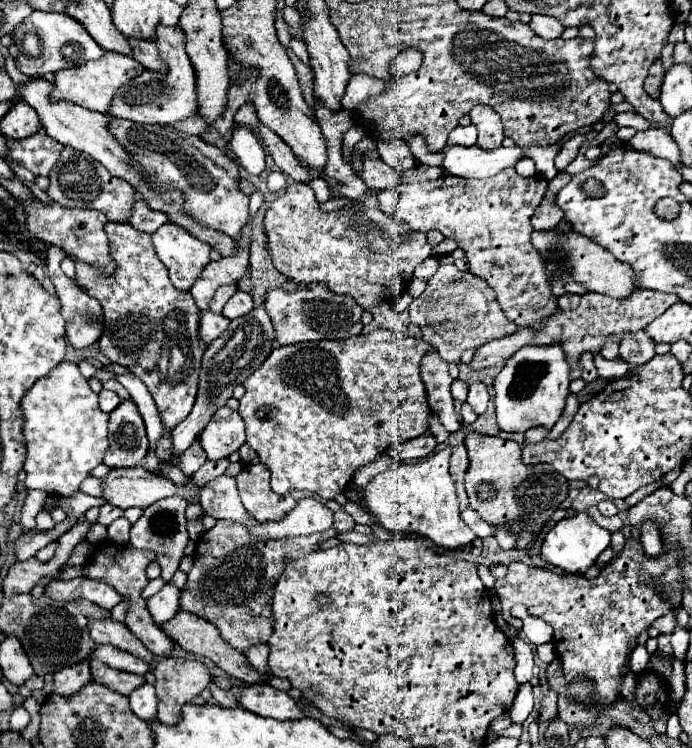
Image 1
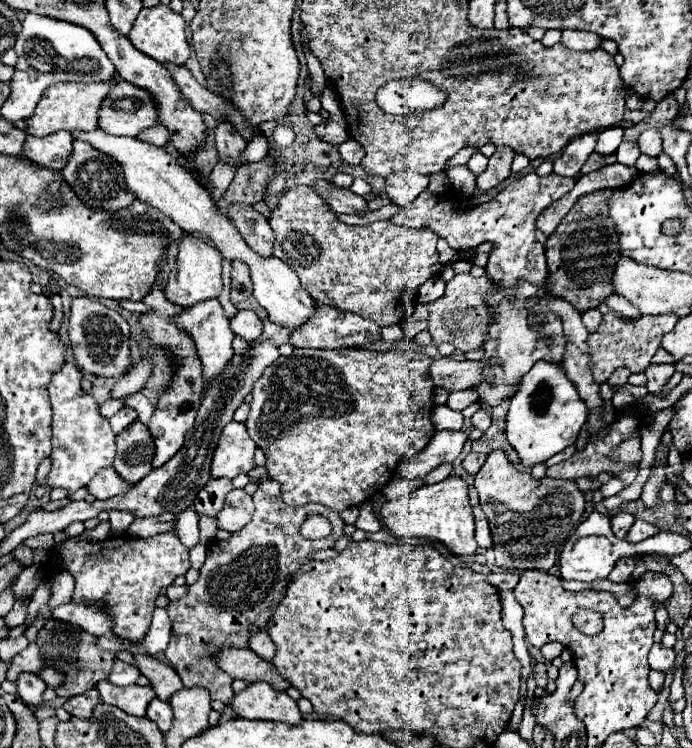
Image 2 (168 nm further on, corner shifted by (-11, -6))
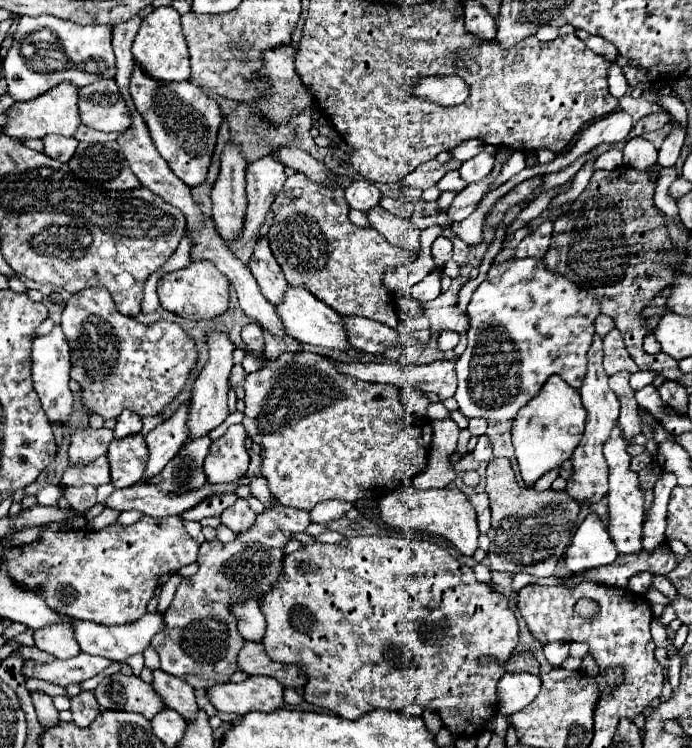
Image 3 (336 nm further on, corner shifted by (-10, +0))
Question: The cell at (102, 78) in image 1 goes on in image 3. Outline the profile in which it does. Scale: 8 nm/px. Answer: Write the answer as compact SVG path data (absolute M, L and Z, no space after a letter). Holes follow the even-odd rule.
M62 82L54 86L54 90L48 90L46 94L30 100L30 102L16 102L6 112L8 124L4 126L4 132L10 138L22 140L22 138L44 138L48 134L62 134L62 136L74 136L78 126L82 124L78 118L78 86L72 82Z

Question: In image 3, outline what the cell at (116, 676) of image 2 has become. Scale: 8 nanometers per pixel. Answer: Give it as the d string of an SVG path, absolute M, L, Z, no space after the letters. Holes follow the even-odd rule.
M80 652L78 656L74 656L70 660L54 660L50 664L26 660L22 672L26 678L34 676L34 678L42 678L52 684L58 684L58 686L68 686L68 684L82 682L82 680L88 680L88 678L100 674L110 664L112 662L102 656L92 656L92 654Z

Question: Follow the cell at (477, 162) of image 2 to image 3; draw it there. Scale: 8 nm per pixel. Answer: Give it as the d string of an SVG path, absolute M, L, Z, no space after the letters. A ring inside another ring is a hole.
M468 140L468 142L462 142L460 146L456 146L454 150L452 150L452 154L454 154L454 158L458 158L458 160L470 160L470 158L474 158L476 154L480 154L480 144L474 144L476 140Z

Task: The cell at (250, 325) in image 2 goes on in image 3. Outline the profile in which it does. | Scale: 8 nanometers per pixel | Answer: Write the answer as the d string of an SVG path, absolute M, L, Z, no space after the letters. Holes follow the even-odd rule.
M250 322L250 324L246 324L244 328L242 328L242 340L244 340L244 344L250 348L250 352L252 354L256 354L256 356L264 356L262 352L264 352L264 334L262 334L264 330L262 330L262 326L258 326L258 322Z

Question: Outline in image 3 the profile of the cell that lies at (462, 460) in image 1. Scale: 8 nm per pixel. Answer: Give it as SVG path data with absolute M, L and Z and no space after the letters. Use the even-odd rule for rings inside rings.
M486 436L478 438L478 444L476 444L474 452L472 452L472 458L476 462L488 462L488 460L492 460L492 446L490 446L490 440Z

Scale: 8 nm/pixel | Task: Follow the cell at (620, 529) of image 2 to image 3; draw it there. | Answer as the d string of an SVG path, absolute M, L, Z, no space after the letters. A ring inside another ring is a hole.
M614 426L608 442L604 444L604 456L609 466L608 474L608 504L610 504L610 520L608 520L608 532L614 540L618 552L622 554L634 554L642 550L642 522L644 522L644 498L638 490L639 481L636 472L628 470L630 454L626 452L626 444L622 440L622 432L618 426Z

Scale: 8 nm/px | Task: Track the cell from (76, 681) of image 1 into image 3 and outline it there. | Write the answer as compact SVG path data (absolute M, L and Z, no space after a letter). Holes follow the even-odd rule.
M82 692L82 694L72 698L70 712L72 712L74 722L78 722L78 726L84 728L84 726L90 726L90 722L98 716L100 706L98 706L98 702L96 702L92 692Z

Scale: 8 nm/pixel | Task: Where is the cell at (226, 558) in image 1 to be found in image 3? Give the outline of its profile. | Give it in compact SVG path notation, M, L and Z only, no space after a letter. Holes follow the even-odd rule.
M274 500L270 508L264 508L264 512L256 516L254 526L240 532L232 542L204 542L196 560L200 566L198 572L180 582L174 600L164 614L166 626L162 634L152 638L152 646L160 656L160 668L188 682L192 688L210 690L216 684L228 682L238 670L236 656L244 644L236 630L236 618L230 606L248 598L260 600L274 588L282 574L286 544L292 540L292 534L306 532L310 524L312 520L306 510L294 510Z

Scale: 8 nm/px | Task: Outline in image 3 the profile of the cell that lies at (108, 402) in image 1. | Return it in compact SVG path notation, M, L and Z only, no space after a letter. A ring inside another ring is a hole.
M124 410L118 418L116 418L116 428L114 428L114 436L116 438L124 438L130 434L136 434L142 430L142 420L138 418L138 414L134 414L132 410Z

